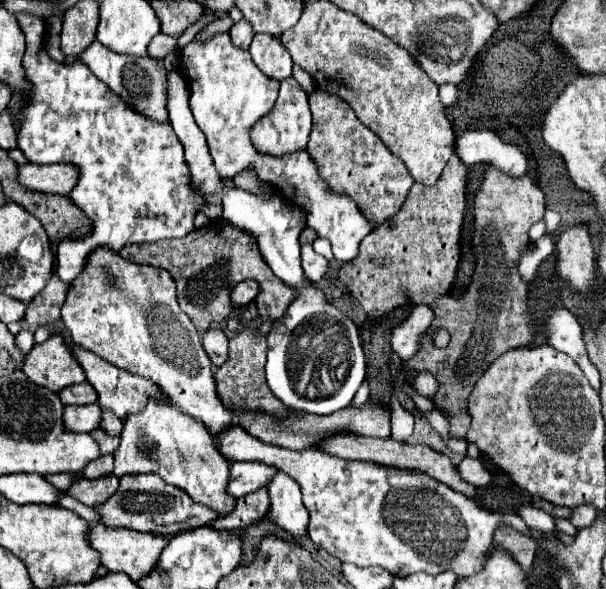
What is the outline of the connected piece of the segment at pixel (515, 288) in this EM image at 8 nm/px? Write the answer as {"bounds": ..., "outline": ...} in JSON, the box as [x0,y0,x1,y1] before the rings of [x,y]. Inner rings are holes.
{"bounds":[402,166,544,438],"outline":[[[486,166],[484,180],[474,192],[472,252],[476,256],[476,268],[472,282],[460,298],[440,296],[430,304],[436,316],[436,320],[432,320],[432,328],[446,328],[450,332],[450,342],[446,348],[424,346],[416,360],[402,360],[402,376],[406,382],[420,372],[432,372],[438,380],[438,394],[430,400],[434,408],[448,414],[452,438],[464,438],[470,428],[466,404],[478,378],[498,356],[512,348],[526,346],[534,338],[534,318],[528,310],[528,288],[522,282],[516,264],[520,252],[530,242],[528,228],[538,222],[542,214],[544,194],[528,176],[512,178]]]}

